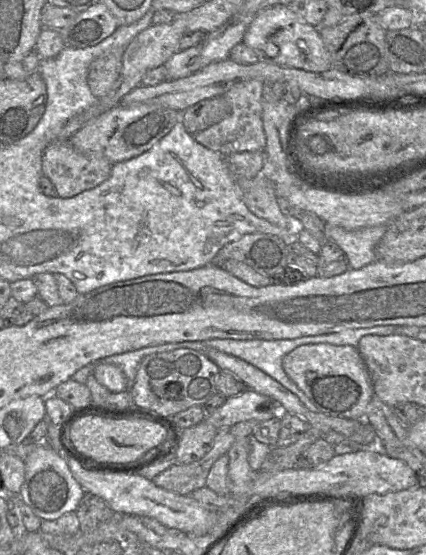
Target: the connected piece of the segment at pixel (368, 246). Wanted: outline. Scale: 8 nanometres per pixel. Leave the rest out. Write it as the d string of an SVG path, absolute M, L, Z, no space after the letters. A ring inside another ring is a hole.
M326 223L324 226L326 240L331 240L344 251L350 269L360 269L377 259L376 247L386 231L387 226L352 231Z

